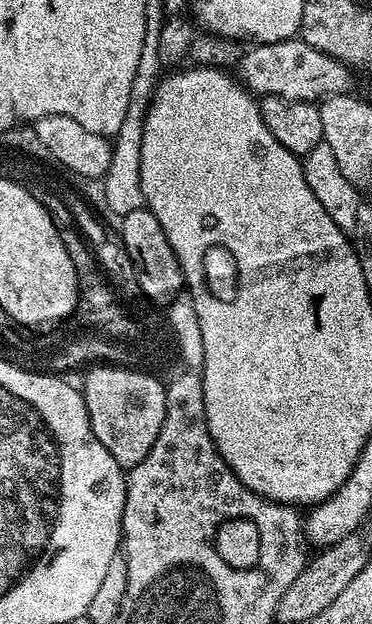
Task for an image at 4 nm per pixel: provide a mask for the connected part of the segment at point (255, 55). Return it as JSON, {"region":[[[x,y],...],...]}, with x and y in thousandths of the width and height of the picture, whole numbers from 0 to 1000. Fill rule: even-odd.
{"region":[[[790,58],[758,67],[680,71],[648,91],[642,130],[683,154],[750,154],[796,163],[860,165],[887,151],[935,151],[952,141],[952,114],[911,96],[884,93],[868,83],[836,77]]]}

